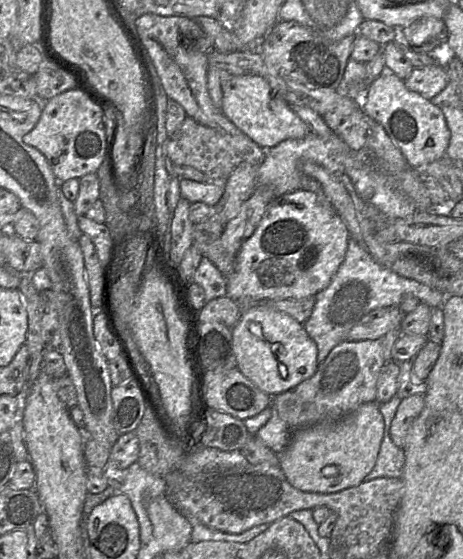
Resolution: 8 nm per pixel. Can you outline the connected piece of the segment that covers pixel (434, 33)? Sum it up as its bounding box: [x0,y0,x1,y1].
[403,17,446,54]

